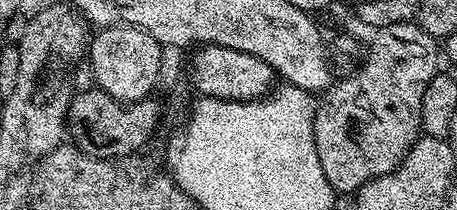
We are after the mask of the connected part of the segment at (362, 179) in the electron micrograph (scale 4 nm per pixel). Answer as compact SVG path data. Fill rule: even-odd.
M412 21L382 27L371 36L372 46L367 46L360 66L324 90L314 115L318 163L337 194L355 194L368 181L395 169L411 151L422 133L422 95L438 72L437 38Z

